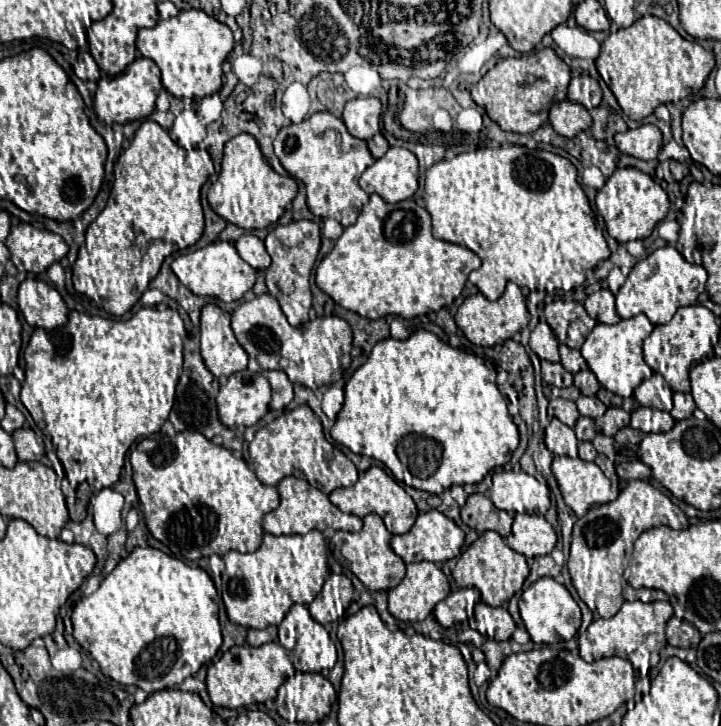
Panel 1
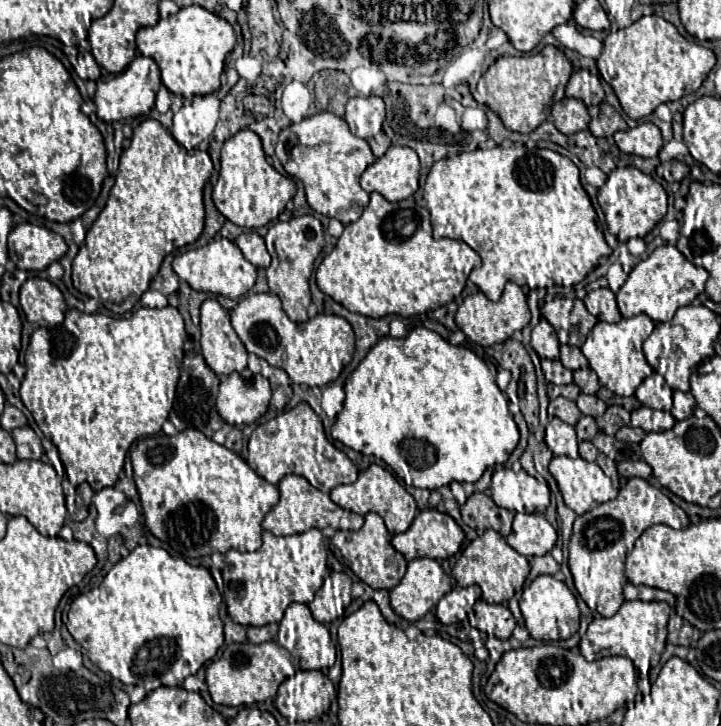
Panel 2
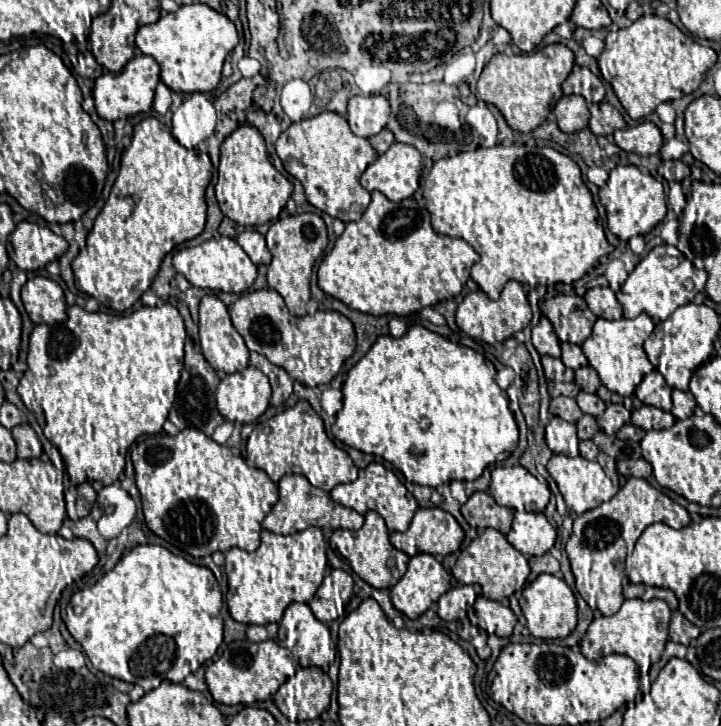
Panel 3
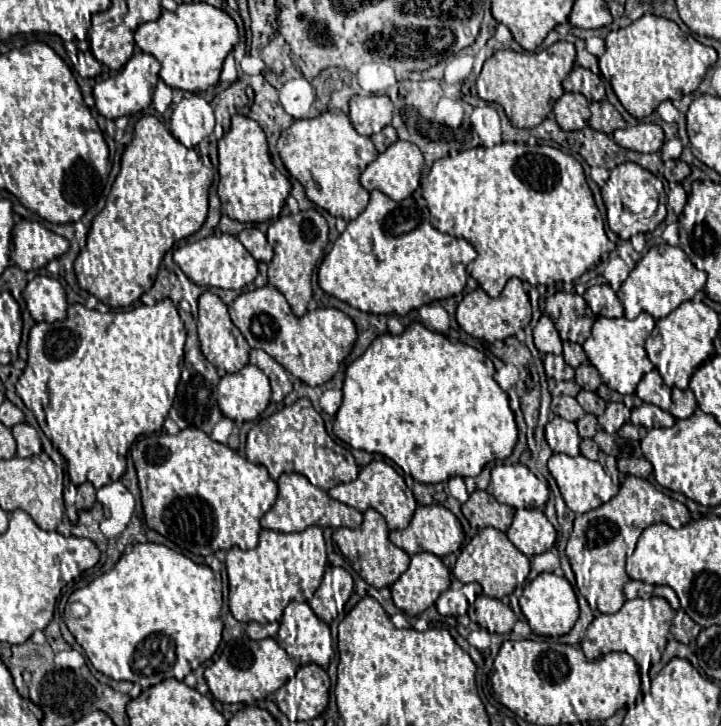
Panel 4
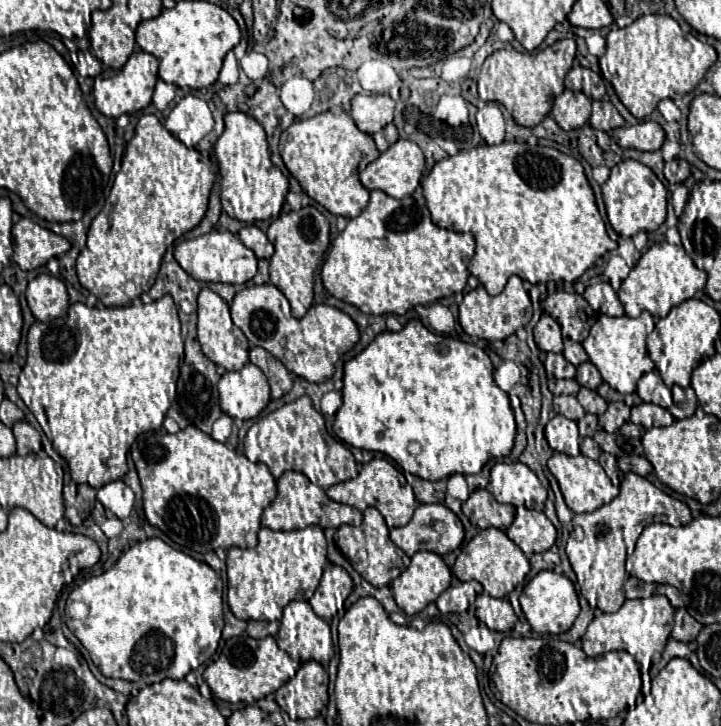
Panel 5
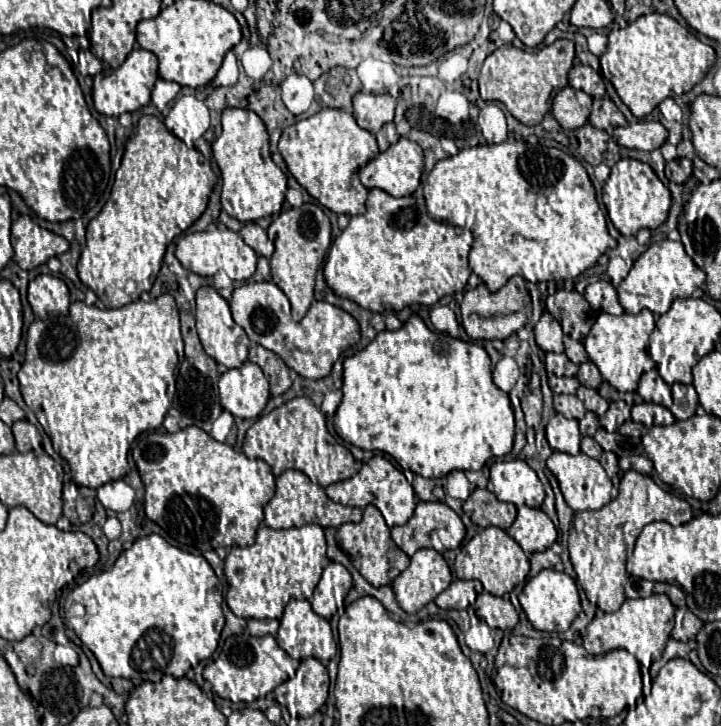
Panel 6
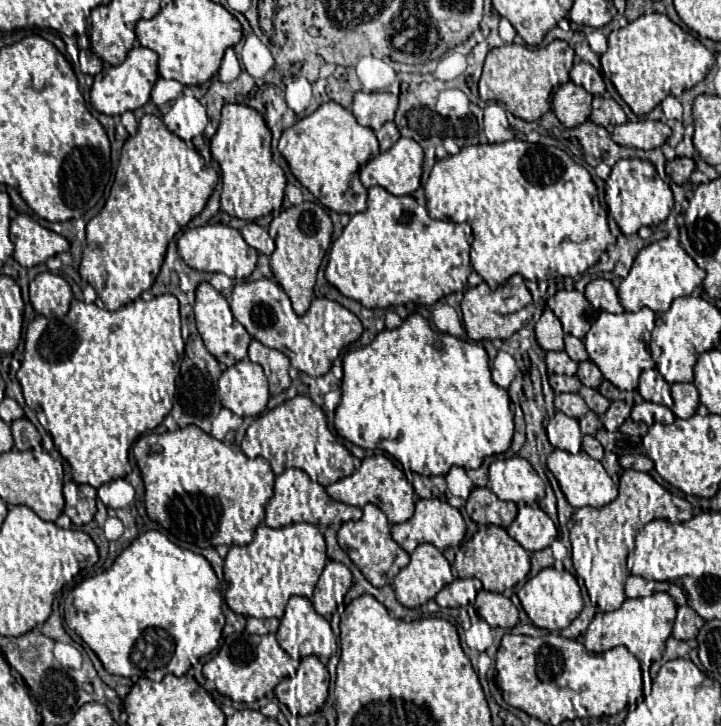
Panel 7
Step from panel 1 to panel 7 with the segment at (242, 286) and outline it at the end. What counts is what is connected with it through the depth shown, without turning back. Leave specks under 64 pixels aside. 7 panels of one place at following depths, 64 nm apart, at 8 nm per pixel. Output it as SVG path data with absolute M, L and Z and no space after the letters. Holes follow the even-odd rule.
M204 224L198 228L188 228L178 238L178 252L182 260L194 270L222 272L236 280L248 278L254 272L256 260L258 260L258 252L244 242L242 234L236 228L230 228L226 224Z

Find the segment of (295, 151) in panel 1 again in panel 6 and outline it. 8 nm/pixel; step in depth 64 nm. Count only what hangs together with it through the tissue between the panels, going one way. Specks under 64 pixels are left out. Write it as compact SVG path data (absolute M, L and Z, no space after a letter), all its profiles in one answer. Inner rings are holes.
M322 108L314 116L288 126L282 132L278 150L286 160L290 174L322 206L336 214L356 216L366 212L368 190L358 180L358 168L374 160L380 150L374 134L360 128L352 114L338 108Z

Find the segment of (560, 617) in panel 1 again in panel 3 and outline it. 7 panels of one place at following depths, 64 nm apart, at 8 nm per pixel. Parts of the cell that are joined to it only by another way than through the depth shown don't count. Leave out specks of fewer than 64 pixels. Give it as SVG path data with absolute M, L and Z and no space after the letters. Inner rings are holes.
M540 574L530 582L520 596L520 608L528 620L530 634L536 638L566 638L576 628L576 596L570 586L554 574Z

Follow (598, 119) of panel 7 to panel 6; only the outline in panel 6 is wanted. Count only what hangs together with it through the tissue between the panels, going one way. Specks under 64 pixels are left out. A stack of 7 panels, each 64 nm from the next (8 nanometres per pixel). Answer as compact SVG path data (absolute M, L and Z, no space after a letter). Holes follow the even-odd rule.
M600 98L600 100L594 100L594 104L592 104L590 124L594 124L596 128L602 128L606 132L612 132L616 126L624 126L628 122L610 98Z

